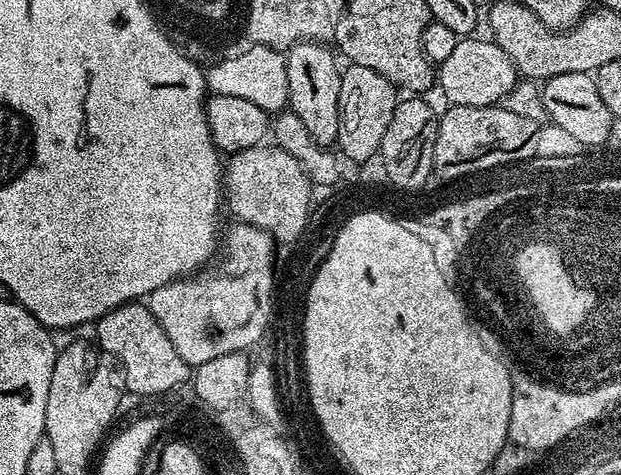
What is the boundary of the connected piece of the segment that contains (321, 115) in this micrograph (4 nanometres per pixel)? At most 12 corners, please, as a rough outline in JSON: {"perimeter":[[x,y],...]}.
{"perimeter":[[321,42],[286,51],[290,113],[339,140],[341,66]]}

